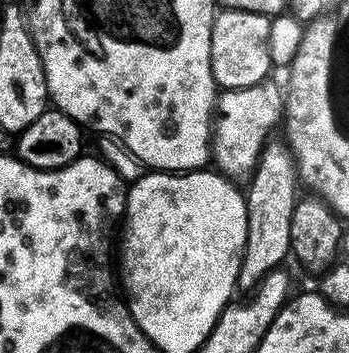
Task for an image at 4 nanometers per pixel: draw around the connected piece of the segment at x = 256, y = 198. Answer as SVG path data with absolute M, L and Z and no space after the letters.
M273 139L266 144L265 150L257 160L253 176L248 178L245 206L247 207L247 243L237 276L237 289L252 291L256 289L272 269L282 264L284 257L290 256L291 215L299 200L299 178L297 165L288 144L281 139Z

